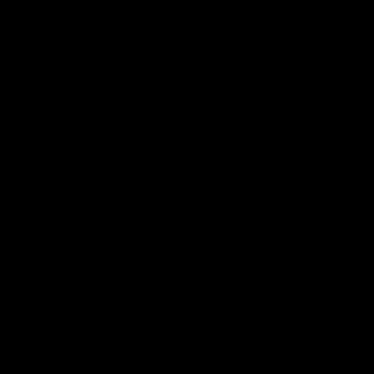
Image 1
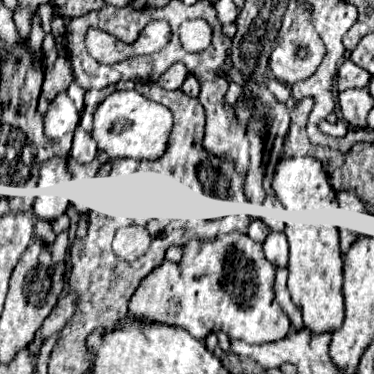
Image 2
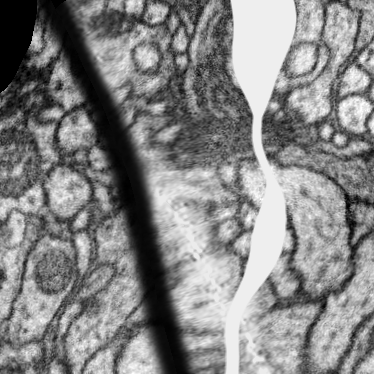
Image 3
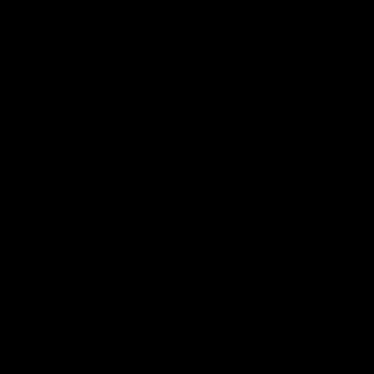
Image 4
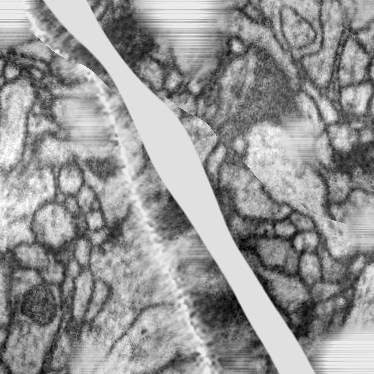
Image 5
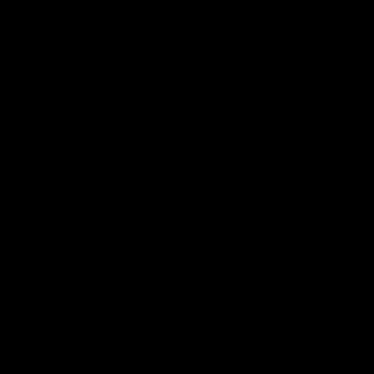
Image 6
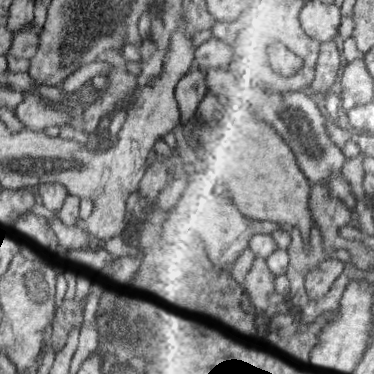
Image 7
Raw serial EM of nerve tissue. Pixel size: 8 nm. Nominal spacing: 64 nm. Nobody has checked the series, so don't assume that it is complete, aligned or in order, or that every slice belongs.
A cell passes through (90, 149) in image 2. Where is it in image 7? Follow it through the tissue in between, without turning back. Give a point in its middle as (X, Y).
(70, 212)

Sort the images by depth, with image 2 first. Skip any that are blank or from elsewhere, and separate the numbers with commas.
2, 3, 5, 7

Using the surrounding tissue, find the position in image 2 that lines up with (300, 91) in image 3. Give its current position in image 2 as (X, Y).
(304, 81)

